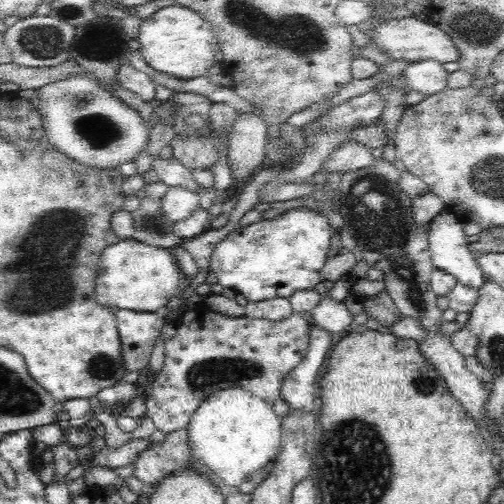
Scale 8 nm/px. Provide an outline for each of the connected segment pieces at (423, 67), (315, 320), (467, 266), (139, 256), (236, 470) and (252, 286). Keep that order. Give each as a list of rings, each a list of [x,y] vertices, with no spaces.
[[[437,60],[410,62],[402,71],[410,91],[430,96],[447,87],[448,72]]]
[[[327,291],[321,294],[320,302],[311,310],[311,316],[311,326],[317,326],[332,335],[344,332],[353,319],[344,301],[332,300]]]
[[[447,212],[438,214],[431,220],[428,226],[428,249],[431,253],[431,259],[435,269],[442,270],[448,274],[452,274],[461,284],[480,290],[484,284],[484,276],[479,264],[477,256],[470,252],[463,232],[464,222],[460,221],[454,213]]]
[[[119,240],[100,255],[95,297],[104,306],[136,312],[159,312],[166,307],[182,283],[182,272],[174,253],[138,240]]]
[[[233,386],[232,388],[217,389],[204,398],[202,404],[192,415],[187,426],[190,445],[194,455],[204,464],[204,469],[212,469],[226,485],[238,487],[247,482],[254,472],[274,463],[276,454],[281,448],[281,418],[273,406],[264,399],[256,397],[247,389]]]
[[[296,208],[284,212],[278,219],[239,226],[214,248],[209,271],[216,275],[218,284],[257,303],[314,289],[326,276],[326,256],[335,232],[327,217],[325,212]]]

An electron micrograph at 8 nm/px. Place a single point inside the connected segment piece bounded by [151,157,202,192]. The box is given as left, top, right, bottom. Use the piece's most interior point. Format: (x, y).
(173, 173)

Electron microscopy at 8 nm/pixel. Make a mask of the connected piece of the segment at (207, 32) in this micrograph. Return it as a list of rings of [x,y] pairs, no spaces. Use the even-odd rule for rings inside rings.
[[[178,5],[162,8],[152,17],[141,21],[137,40],[141,55],[150,67],[184,80],[202,76],[215,64],[214,56],[219,50],[218,39],[208,22],[196,12]]]

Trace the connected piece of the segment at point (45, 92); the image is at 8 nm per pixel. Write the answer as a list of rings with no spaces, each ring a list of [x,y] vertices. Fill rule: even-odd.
[[[78,73],[55,80],[37,90],[40,116],[43,116],[44,132],[57,150],[80,164],[99,169],[115,169],[134,161],[149,141],[149,126],[138,114],[119,98],[116,98],[92,77]]]

